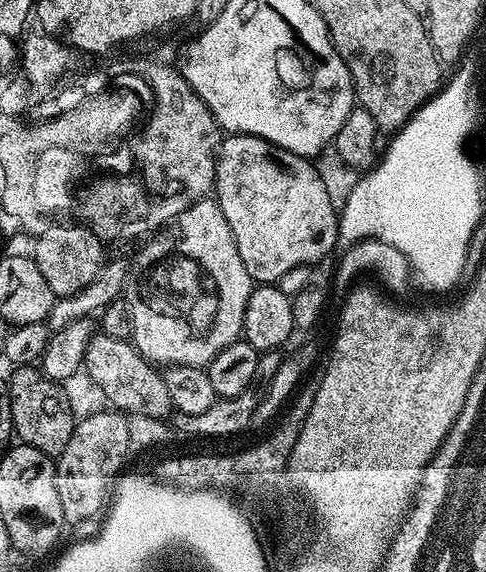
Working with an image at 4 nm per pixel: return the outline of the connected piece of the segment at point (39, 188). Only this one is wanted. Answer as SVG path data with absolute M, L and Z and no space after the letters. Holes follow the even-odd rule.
M36 150L32 163L35 168L31 194L38 201L38 207L42 208L40 214L49 216L58 208L59 211L64 212L66 217L70 218L74 213L84 212L92 228L98 228L98 232L106 242L127 238L130 235L137 236L149 231L152 226L159 226L167 221L170 223L194 204L191 200L185 200L185 204L181 204L181 200L177 200L177 192L173 192L173 196L169 197L167 201L151 204L151 211L148 212L141 192L132 184L137 178L136 175L117 176L114 172L105 172L93 176L100 187L87 195L85 198L87 206L85 206L83 205L84 201L75 196L75 189L84 184L91 174L98 171L97 166L91 166L85 158L67 154L65 151L61 151L61 154L51 154L51 150ZM113 203L117 204L117 212L112 212L110 206L107 205Z

